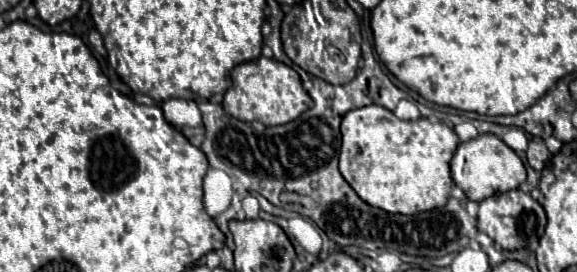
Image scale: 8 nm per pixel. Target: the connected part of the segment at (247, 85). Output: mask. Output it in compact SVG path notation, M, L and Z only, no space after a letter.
M259 56L257 60L239 64L237 68L231 70L231 80L233 80L233 84L225 92L223 108L233 118L239 118L243 122L259 120L265 126L279 126L279 124L287 124L287 122L299 118L301 112L305 112L307 108L313 106L307 90L301 86L299 74L293 68L281 64L273 58Z

